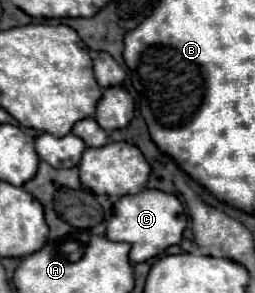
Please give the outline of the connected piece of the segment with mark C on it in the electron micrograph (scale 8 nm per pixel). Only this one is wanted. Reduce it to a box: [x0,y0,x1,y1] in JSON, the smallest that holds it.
[107,189,187,263]

